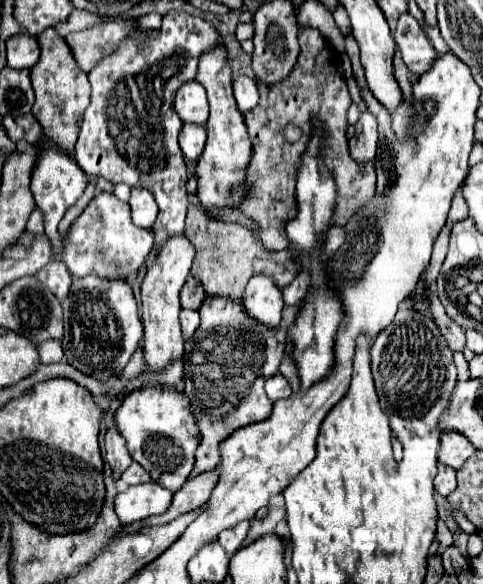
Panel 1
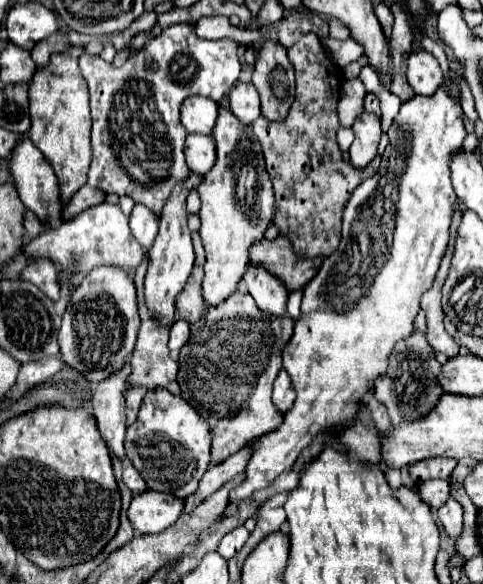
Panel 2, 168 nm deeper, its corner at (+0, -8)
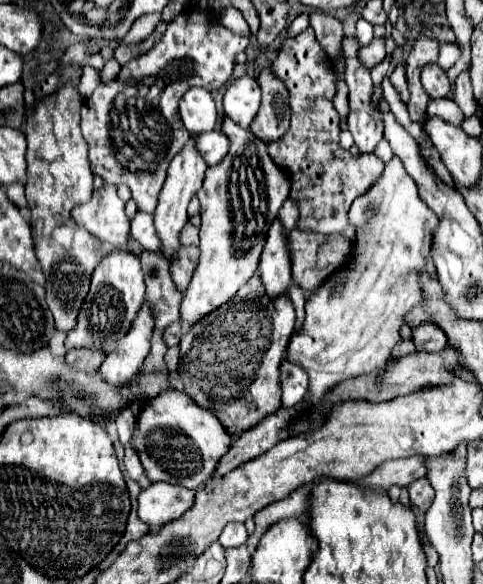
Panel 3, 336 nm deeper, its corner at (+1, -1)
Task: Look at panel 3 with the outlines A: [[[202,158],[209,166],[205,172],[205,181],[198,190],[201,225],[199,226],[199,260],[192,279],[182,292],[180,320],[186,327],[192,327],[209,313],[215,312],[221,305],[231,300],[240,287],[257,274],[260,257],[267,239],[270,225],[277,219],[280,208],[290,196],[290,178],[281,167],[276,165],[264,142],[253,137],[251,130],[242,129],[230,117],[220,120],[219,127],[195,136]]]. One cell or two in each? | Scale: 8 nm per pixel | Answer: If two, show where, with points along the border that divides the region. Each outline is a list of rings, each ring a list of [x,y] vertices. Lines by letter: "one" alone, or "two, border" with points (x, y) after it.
A: two, border (219, 126), (229, 141), (229, 149), (218, 163), (209, 166)

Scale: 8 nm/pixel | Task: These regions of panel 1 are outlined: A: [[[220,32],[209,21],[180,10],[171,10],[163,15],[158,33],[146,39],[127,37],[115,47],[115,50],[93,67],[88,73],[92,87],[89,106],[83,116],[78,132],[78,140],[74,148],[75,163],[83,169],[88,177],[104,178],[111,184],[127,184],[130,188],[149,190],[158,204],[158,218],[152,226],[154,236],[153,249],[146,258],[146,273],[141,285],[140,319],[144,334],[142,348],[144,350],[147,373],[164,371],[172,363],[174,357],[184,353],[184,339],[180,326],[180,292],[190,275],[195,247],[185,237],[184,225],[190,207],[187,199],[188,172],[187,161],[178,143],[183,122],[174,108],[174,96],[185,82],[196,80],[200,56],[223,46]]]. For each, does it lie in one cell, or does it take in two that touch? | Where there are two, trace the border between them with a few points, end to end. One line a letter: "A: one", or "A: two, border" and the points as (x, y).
A: two, border (184, 233), (168, 239), (158, 249), (155, 258), (146, 265)

